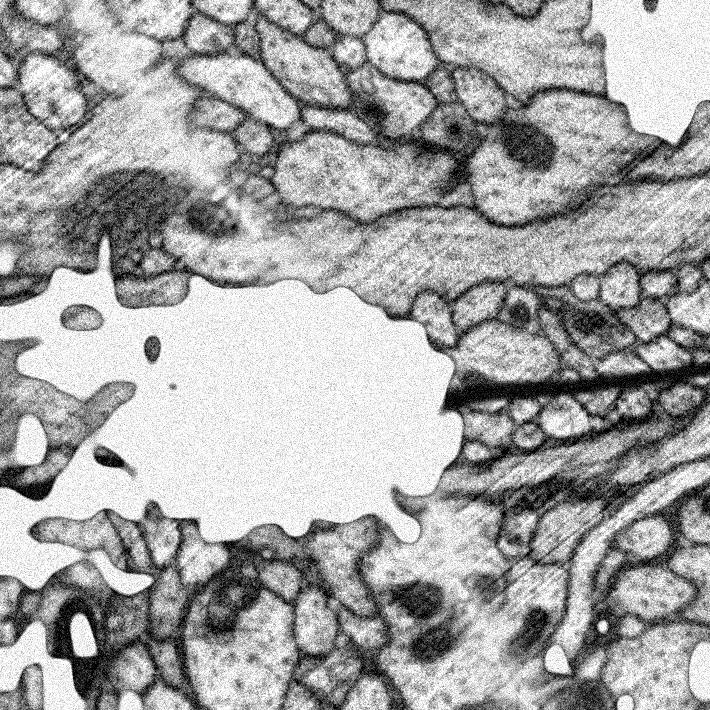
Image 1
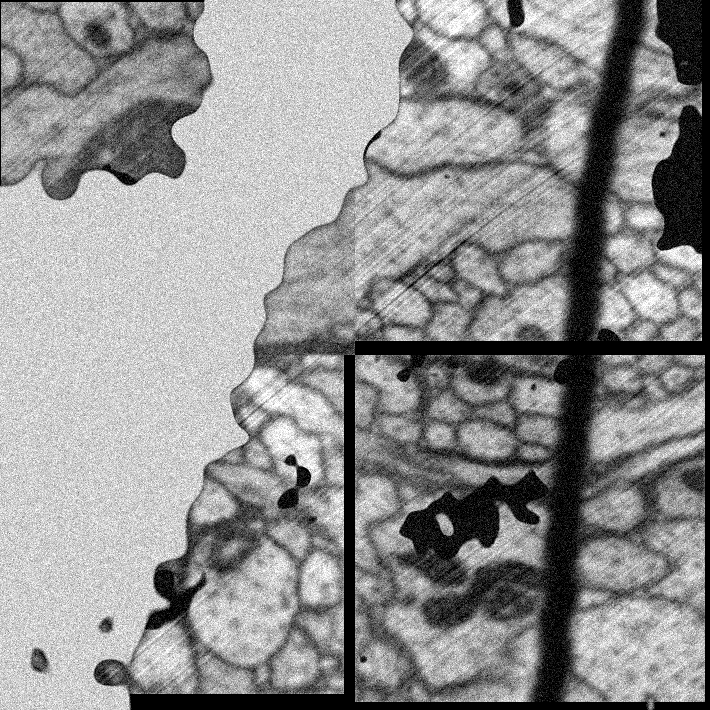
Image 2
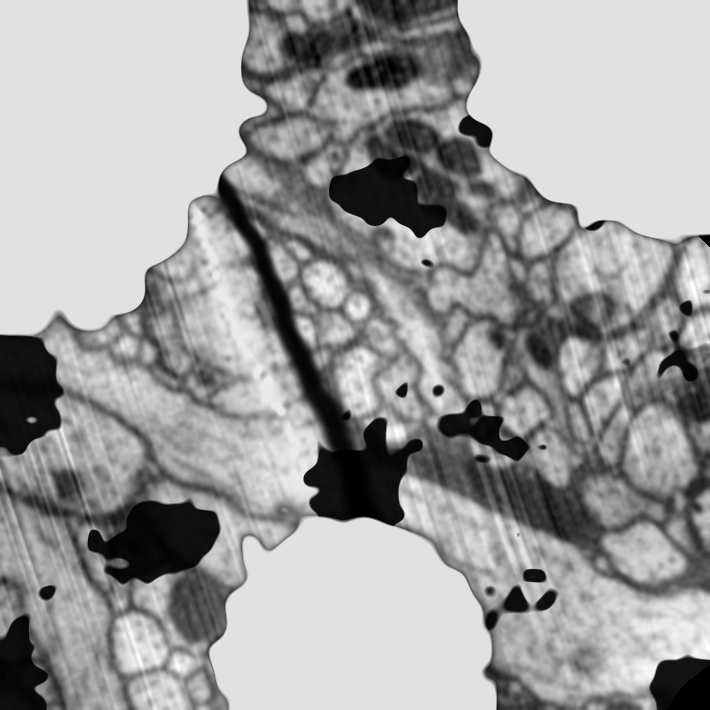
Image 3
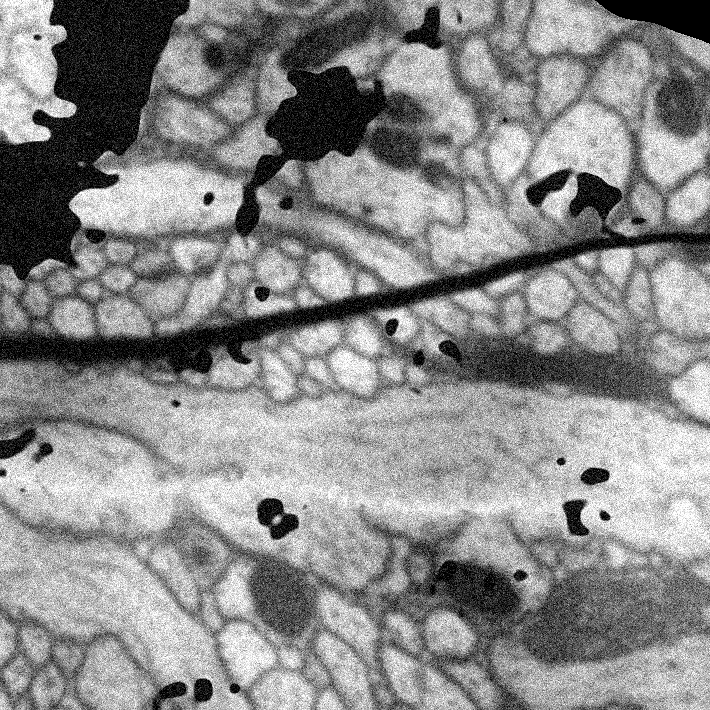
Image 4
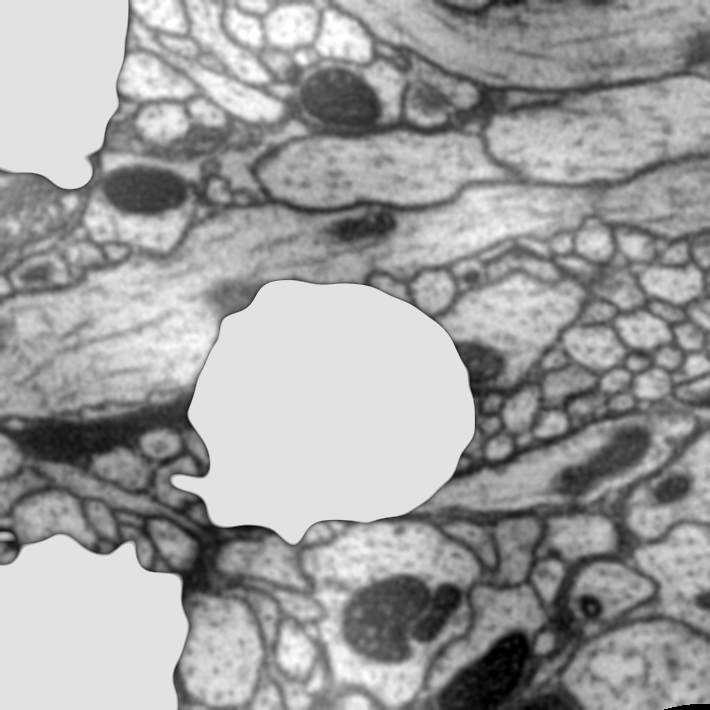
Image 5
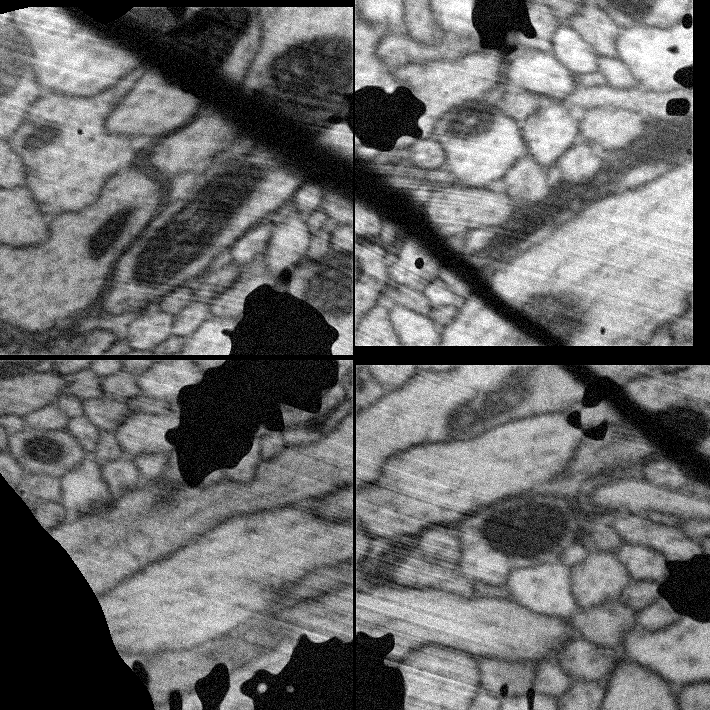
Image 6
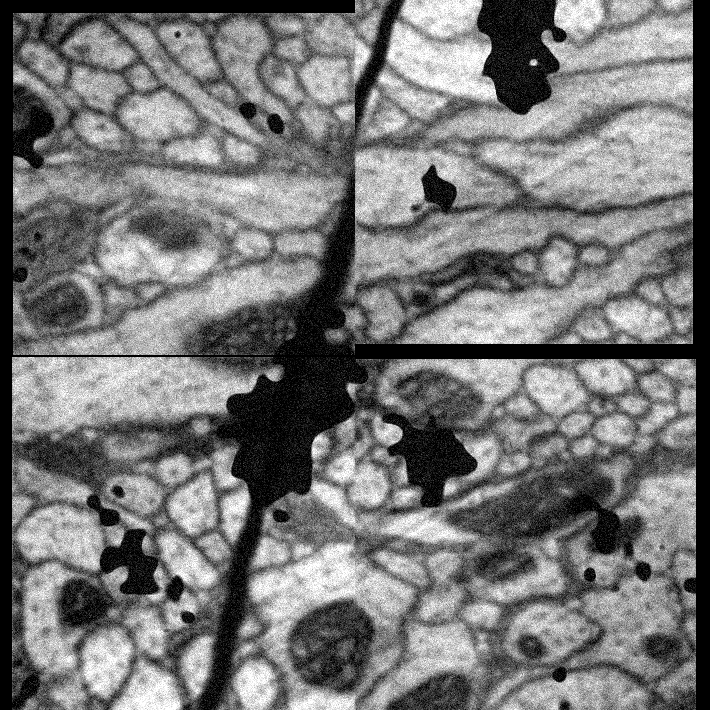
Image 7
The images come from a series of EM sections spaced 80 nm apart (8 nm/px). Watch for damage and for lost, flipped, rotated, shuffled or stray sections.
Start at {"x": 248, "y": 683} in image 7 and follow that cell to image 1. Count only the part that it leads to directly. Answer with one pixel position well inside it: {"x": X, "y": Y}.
{"x": 316, "y": 626}

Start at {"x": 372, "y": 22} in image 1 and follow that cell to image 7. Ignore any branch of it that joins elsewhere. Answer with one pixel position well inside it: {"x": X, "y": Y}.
{"x": 326, "y": 80}

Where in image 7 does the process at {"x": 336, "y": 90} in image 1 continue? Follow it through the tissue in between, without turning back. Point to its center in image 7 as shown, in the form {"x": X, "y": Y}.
{"x": 242, "y": 42}

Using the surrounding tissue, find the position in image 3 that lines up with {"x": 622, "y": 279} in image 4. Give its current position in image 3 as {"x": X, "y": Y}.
{"x": 601, "y": 419}

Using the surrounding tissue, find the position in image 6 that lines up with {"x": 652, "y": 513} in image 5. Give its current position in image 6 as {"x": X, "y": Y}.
{"x": 117, "y": 206}

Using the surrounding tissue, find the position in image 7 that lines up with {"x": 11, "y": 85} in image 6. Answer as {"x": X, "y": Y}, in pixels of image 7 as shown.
{"x": 685, "y": 700}

